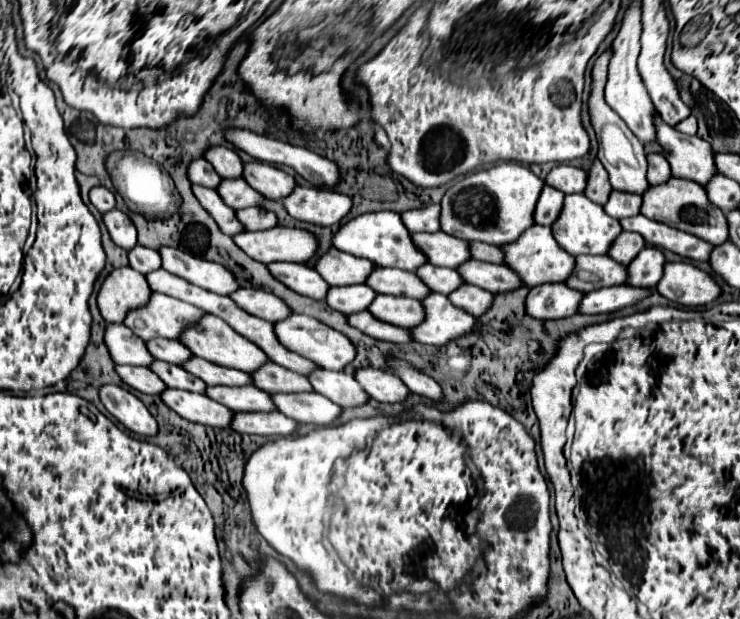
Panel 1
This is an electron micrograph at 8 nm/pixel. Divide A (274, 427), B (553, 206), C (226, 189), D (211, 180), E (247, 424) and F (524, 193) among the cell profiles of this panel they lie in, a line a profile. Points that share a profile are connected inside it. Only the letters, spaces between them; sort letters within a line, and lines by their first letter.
A E
B
C
D
F

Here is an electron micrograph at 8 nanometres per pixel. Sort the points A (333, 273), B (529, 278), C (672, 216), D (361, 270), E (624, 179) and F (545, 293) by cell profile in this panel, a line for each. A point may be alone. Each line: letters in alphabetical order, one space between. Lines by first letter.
A D
B
C
E
F

